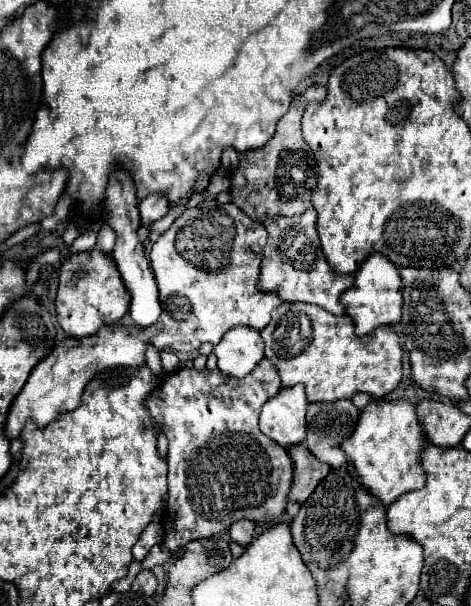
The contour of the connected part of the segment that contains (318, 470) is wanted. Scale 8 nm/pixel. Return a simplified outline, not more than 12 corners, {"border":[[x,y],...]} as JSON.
{"border":[[304,444],[292,446],[294,480],[288,500],[304,504],[328,476]]}

